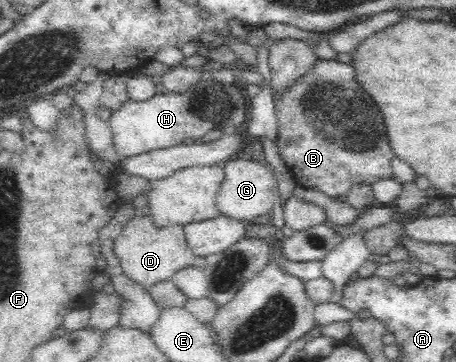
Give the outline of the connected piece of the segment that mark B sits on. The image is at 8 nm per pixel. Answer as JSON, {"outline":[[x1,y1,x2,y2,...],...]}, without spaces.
{"outline":[[319,59,305,75,288,86,284,93,279,95,277,91,272,91,277,129,279,129,276,146,292,178,297,185,315,188,331,198,346,195,349,188,357,182,373,184,376,180,393,177,391,161,395,156,387,142,387,128,373,100,369,98,363,100,363,96,359,100,359,94,365,92,356,81,356,74,351,64,343,64,337,59]]}

